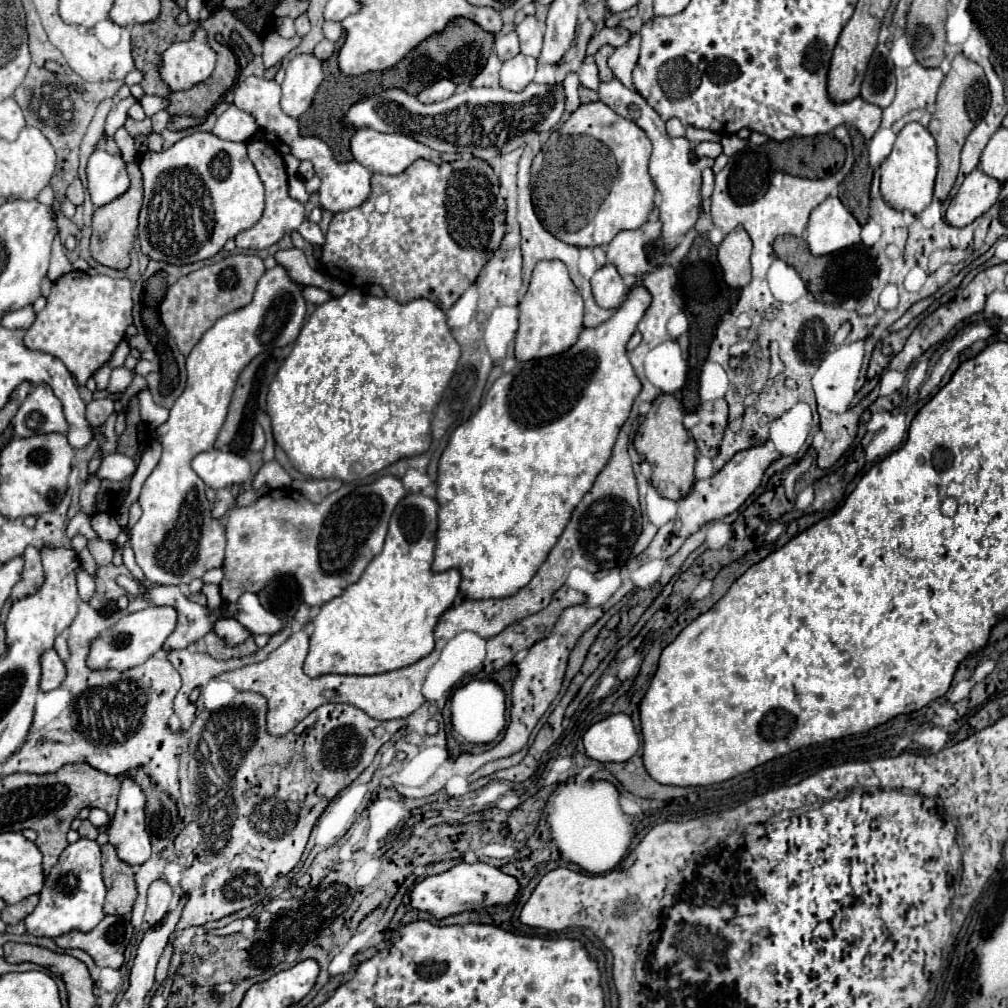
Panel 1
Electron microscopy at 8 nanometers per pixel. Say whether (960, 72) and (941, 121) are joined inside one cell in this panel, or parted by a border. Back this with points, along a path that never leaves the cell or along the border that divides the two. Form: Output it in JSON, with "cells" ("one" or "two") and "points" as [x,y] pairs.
{"cells":"one","points":[[960,97]]}

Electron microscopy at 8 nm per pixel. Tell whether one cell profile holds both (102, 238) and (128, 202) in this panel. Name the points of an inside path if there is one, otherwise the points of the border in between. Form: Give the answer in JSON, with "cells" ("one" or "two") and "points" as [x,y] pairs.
{"cells":"one","points":[[105,225]]}

